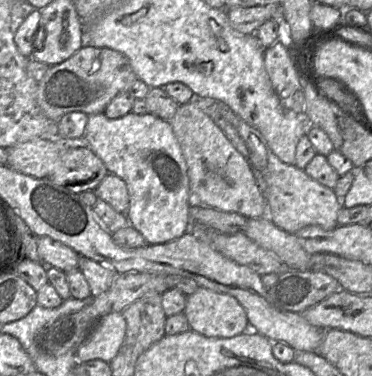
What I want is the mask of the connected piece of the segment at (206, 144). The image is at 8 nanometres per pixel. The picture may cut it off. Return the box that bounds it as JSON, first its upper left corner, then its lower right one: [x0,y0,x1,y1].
[169,98,267,218]

